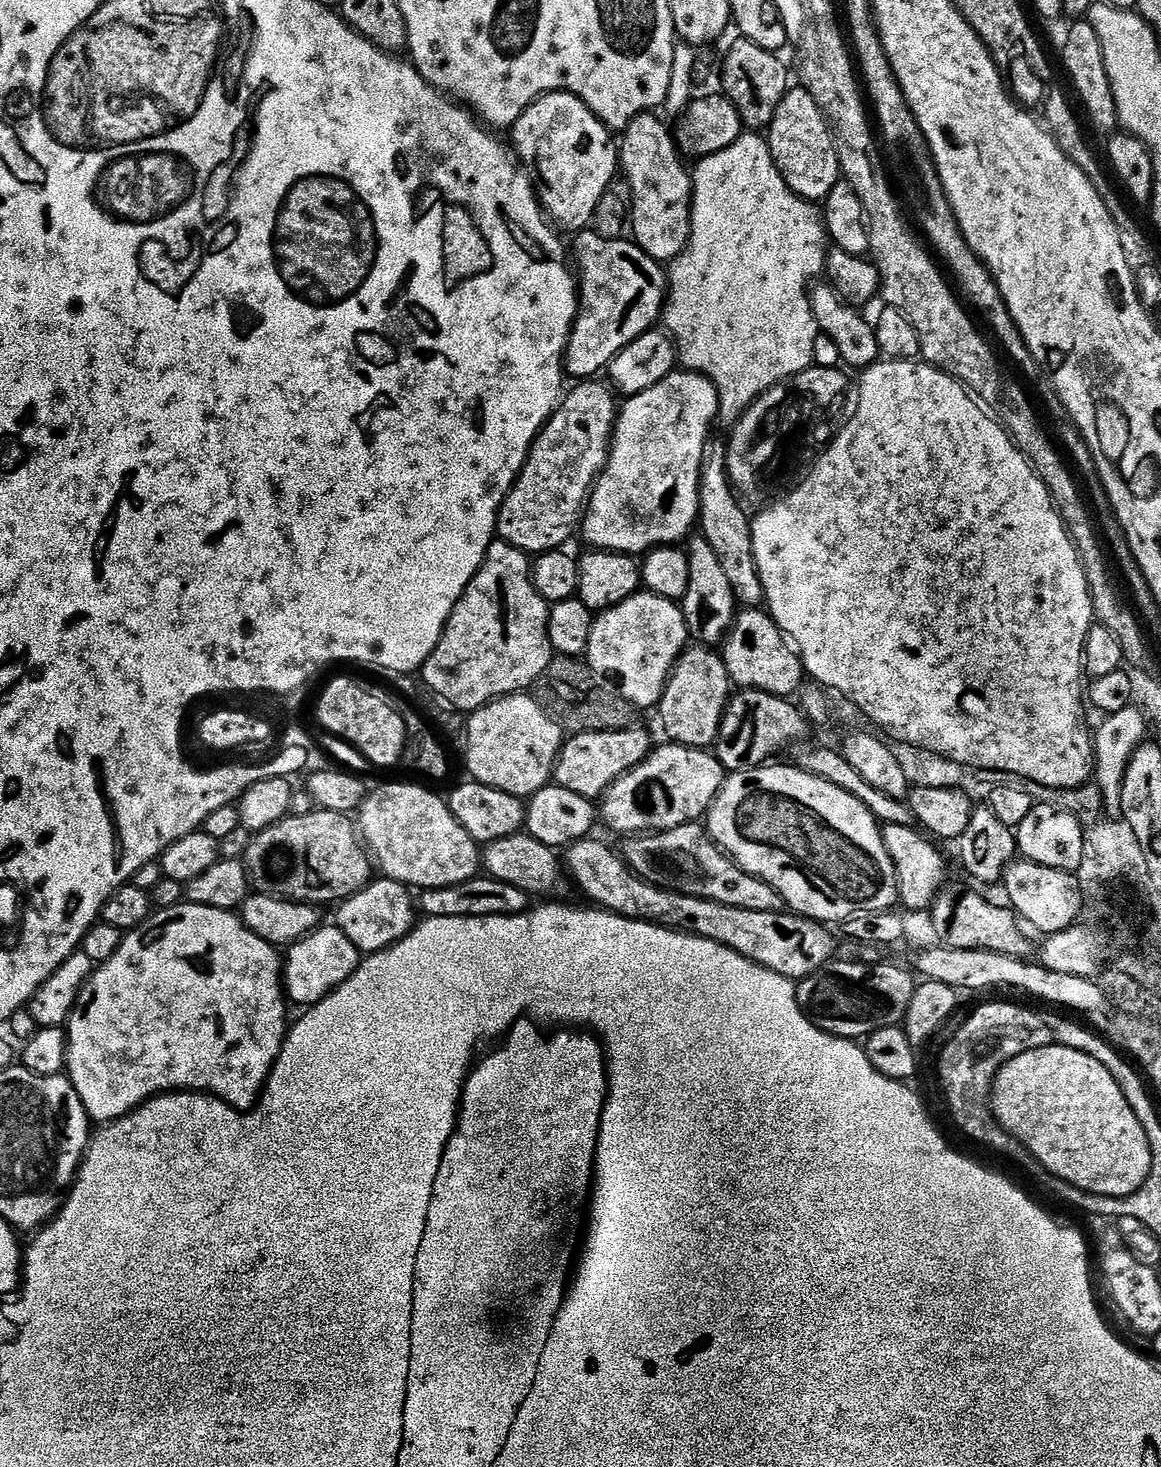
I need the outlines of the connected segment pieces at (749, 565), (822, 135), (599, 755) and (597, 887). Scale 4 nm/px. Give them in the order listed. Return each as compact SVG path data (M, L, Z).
M717 438L711 439L704 448L703 474L700 479L700 528L704 539L714 548L722 562L726 578L743 607L761 607L764 587L753 552L752 520L738 502L727 471L727 445Z
M803 86L789 87L782 102L778 102L778 110L774 110L772 123L766 129L766 139L768 152L786 186L803 200L823 202L830 190L841 183L840 153L836 138L824 117L824 111Z
M639 726L613 732L577 732L569 735L560 749L560 756L556 759L555 783L566 790L574 790L574 794L603 797L604 791L620 776L625 776L631 768L641 764L653 747L651 734Z
M585 838L569 844L566 849L566 872L571 883L576 884L589 896L593 905L614 912L618 916L629 916L631 920L646 920L663 924L666 928L680 930L686 924L686 898L673 888L662 888L639 876L631 864L608 844L600 840Z

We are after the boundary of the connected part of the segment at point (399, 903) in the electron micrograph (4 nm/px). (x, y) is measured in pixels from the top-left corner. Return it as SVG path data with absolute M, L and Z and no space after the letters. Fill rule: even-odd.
M387 878L373 879L371 884L358 890L358 894L339 901L336 910L335 927L340 928L354 946L358 946L361 954L381 952L394 946L409 936L418 923L418 900L413 889Z

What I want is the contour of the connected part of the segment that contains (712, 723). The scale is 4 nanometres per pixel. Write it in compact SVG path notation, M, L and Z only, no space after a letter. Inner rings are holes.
M704 644L691 645L677 660L668 685L658 705L664 732L674 744L685 744L691 748L711 749L720 736L720 723L728 702L734 692L730 674L726 670L723 655Z

